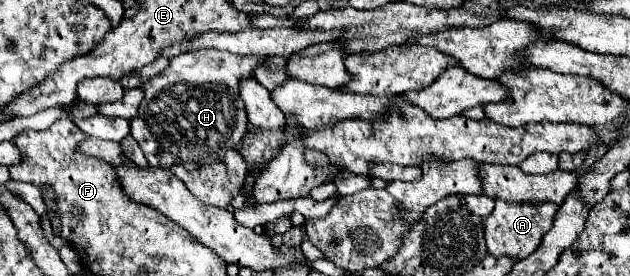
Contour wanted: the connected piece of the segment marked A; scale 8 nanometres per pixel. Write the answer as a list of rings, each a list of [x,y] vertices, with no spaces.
[[[495,200],[493,214],[483,218],[487,252],[491,256],[507,256],[513,260],[527,258],[541,244],[541,238],[551,228],[553,216],[557,210],[559,210],[559,204],[551,204],[551,202],[545,202],[545,204],[511,204],[511,202]]]

